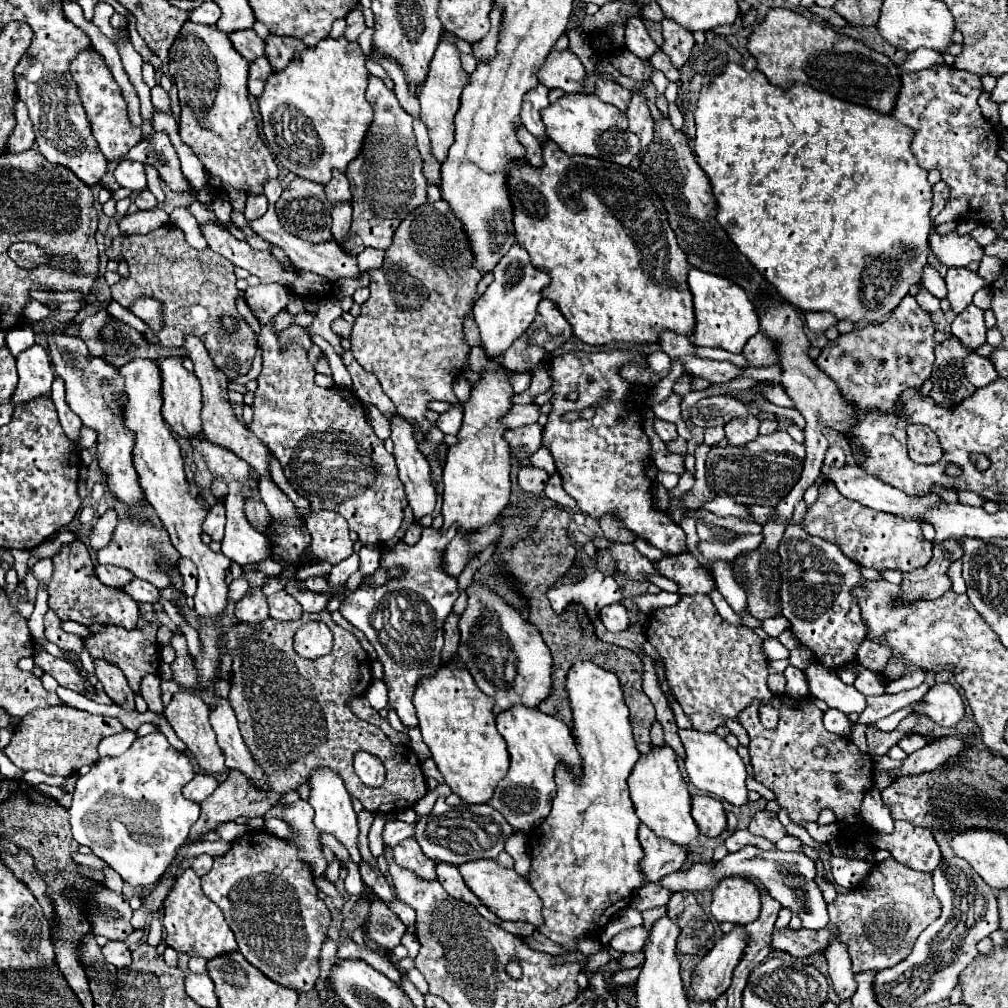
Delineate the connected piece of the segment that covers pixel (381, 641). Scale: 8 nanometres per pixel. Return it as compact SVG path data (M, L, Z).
M455 526L447 532L435 528L423 528L421 540L415 546L399 542L395 550L381 554L383 568L403 568L405 574L399 580L391 580L381 588L361 586L349 594L339 612L359 628L367 640L377 650L379 662L385 666L385 684L389 690L389 708L397 712L405 726L417 726L413 692L417 680L423 676L435 674L439 668L441 648L443 648L443 622L453 610L453 604L459 596L457 578L451 578L443 572L441 554L445 546L455 536Z

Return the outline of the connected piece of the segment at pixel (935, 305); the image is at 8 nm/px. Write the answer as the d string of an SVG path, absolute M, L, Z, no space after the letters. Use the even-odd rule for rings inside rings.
M923 286L919 288L915 300L917 300L917 304L919 304L925 312L935 312L935 310L939 310L939 298L935 298L935 296L933 296L929 290L925 290Z

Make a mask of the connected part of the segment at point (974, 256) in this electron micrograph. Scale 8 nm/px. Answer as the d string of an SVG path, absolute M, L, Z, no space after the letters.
M933 230L929 234L929 248L947 268L967 267L970 262L980 262L983 254L983 247L971 238L971 234L959 236L957 232L939 234Z

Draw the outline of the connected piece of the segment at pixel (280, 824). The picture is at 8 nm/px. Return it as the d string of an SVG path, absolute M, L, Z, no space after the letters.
M279 818L265 820L264 829L266 832L282 839L291 837L291 828L289 828L286 822L283 822L283 820Z

